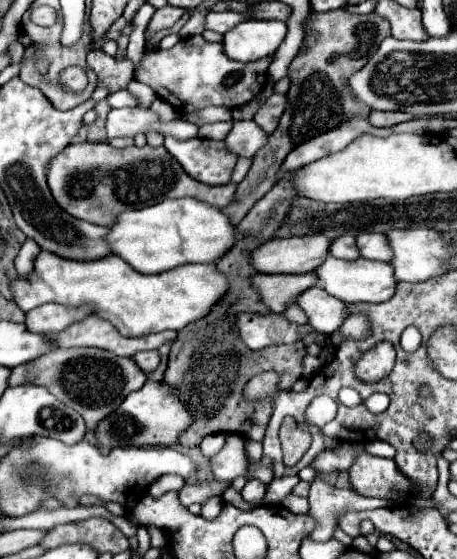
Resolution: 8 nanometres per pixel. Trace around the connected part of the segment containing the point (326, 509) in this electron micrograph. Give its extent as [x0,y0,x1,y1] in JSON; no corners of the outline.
[309,479,387,541]

